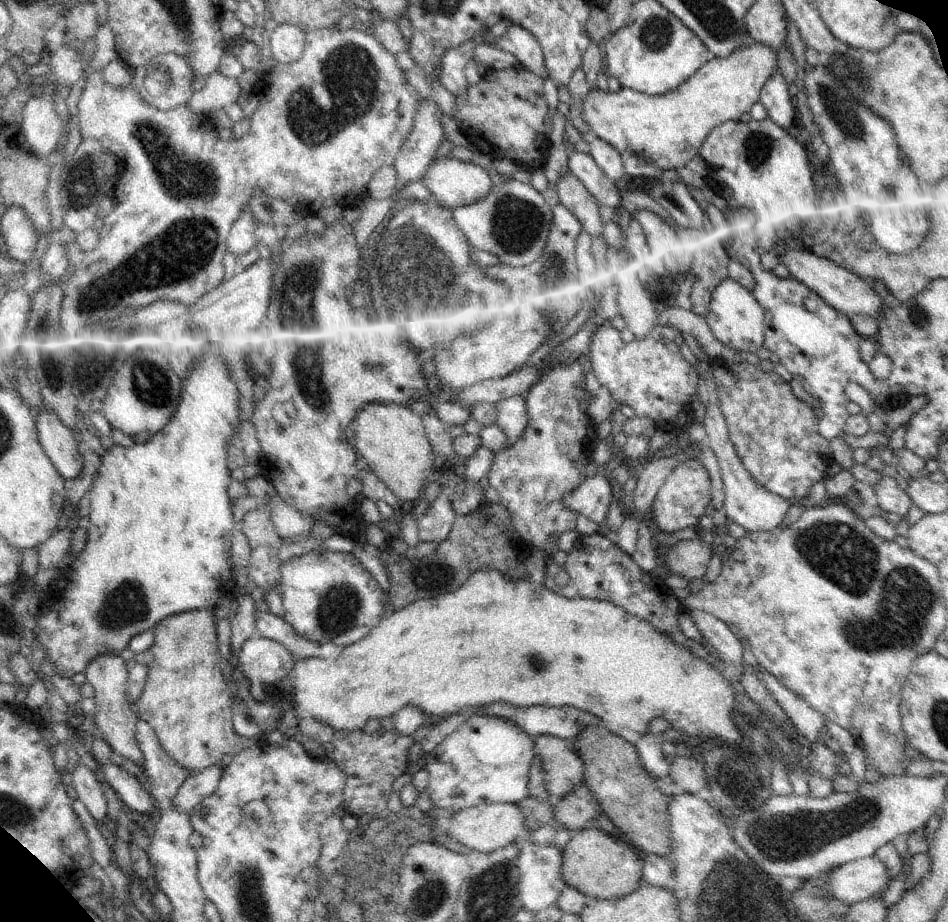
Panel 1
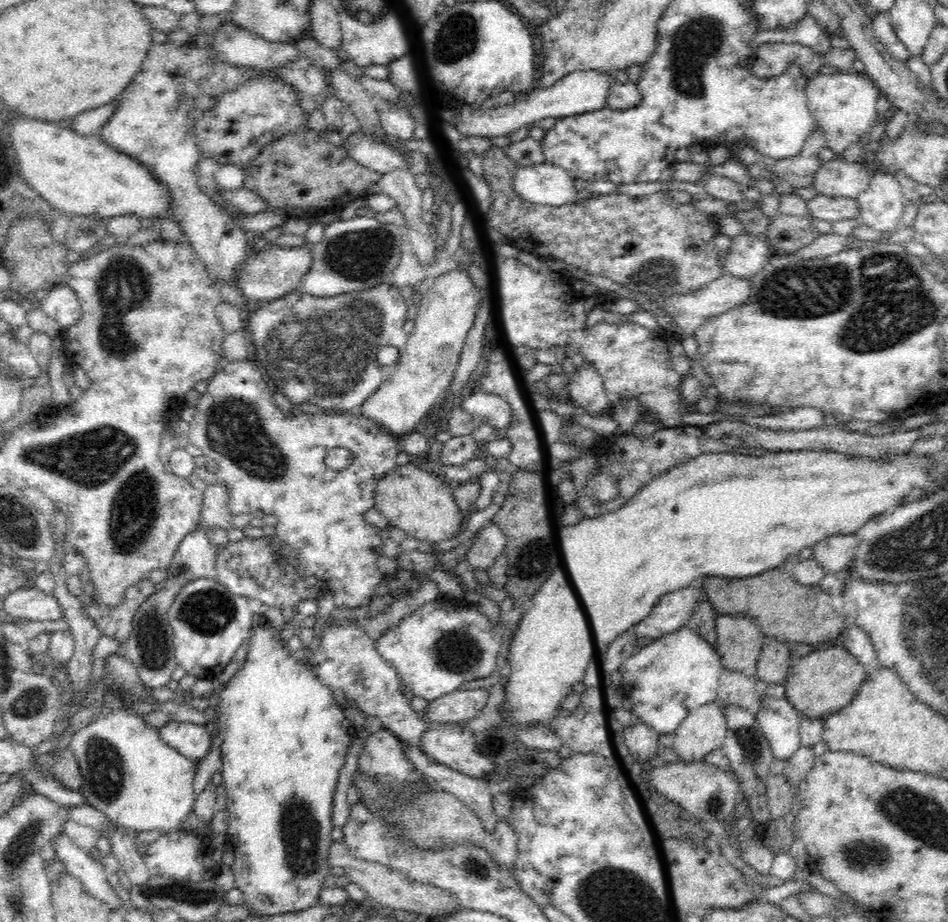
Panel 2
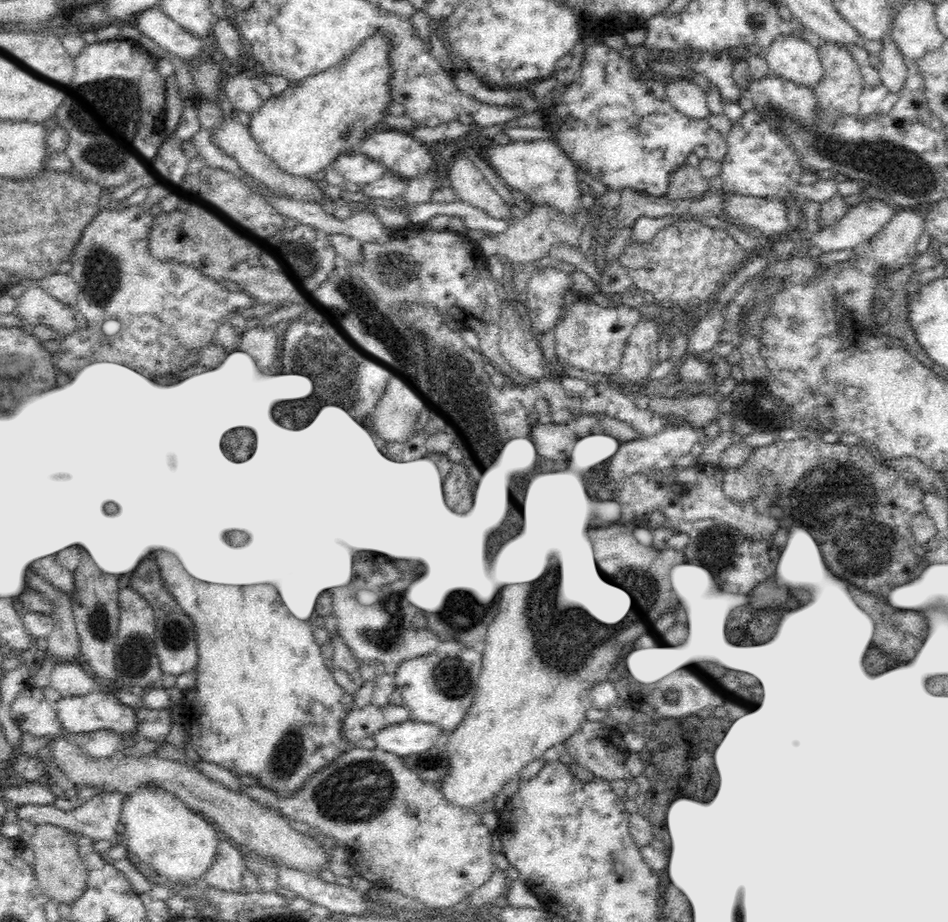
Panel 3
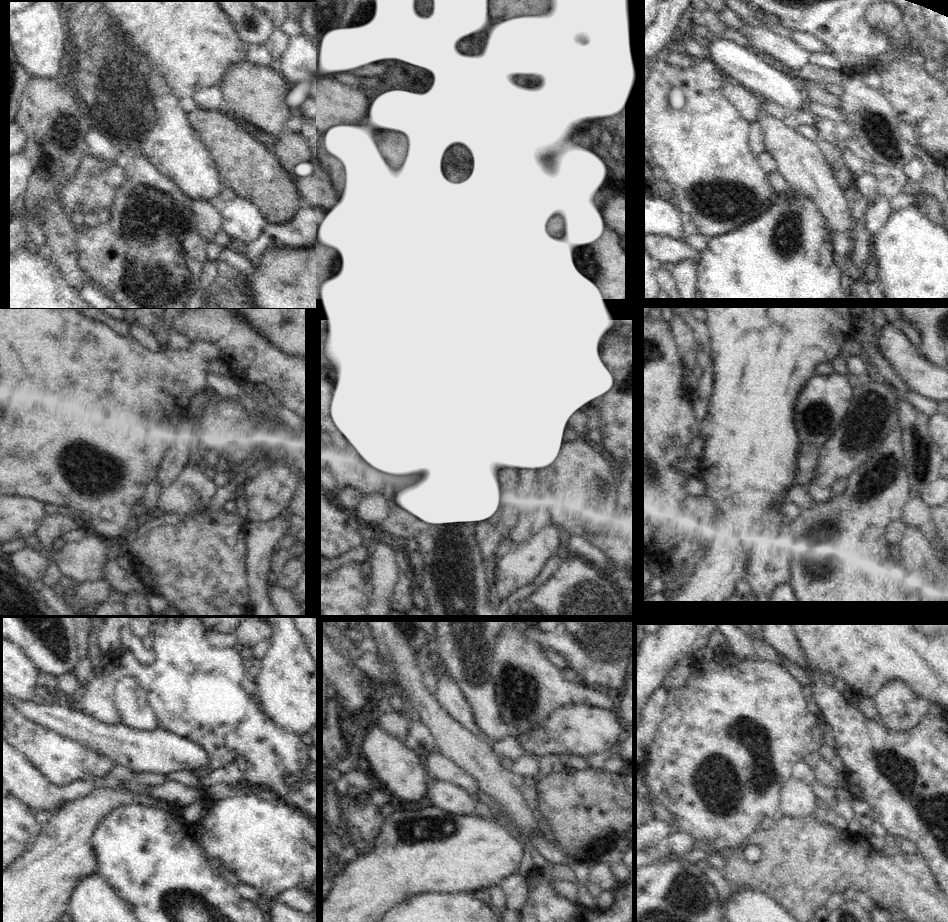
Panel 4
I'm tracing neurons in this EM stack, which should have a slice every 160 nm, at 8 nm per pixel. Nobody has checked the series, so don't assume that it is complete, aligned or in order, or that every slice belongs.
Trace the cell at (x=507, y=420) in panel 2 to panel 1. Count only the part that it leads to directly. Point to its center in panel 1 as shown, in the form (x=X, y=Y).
(x=510, y=416)

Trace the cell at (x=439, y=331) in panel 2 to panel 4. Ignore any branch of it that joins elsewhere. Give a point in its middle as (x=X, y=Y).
(x=518, y=567)

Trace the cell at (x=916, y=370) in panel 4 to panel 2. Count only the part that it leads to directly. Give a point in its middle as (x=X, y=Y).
(x=195, y=741)

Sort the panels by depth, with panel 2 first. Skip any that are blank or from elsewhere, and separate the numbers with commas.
2, 1, 4, 3

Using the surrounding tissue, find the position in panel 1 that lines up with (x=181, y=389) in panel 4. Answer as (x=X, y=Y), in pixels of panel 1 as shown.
(x=723, y=601)

